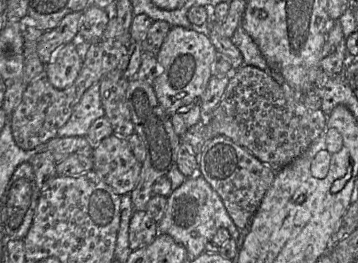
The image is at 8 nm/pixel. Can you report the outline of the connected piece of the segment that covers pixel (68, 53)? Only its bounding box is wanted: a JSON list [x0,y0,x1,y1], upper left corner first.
[46,42,83,89]

